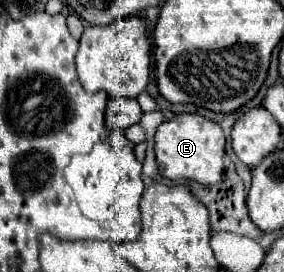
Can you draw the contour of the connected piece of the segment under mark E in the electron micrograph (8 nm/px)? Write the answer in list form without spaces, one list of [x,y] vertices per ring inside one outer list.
[[[183,112],[163,122],[155,134],[155,154],[157,154],[159,172],[165,178],[195,180],[203,186],[213,186],[223,180],[225,136],[217,122],[207,120],[201,114]]]

